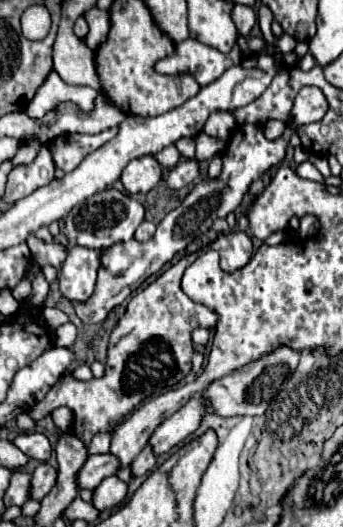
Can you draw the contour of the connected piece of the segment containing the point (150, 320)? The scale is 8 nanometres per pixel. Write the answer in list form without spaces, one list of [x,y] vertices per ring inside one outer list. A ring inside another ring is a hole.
[[[229,232],[221,234],[207,248],[185,256],[169,270],[165,270],[155,282],[151,282],[145,290],[137,292],[127,306],[125,316],[119,320],[109,340],[109,354],[105,364],[105,376],[93,378],[89,382],[81,382],[77,378],[69,378],[69,372],[49,390],[45,400],[41,400],[29,416],[33,420],[41,420],[51,414],[59,406],[69,406],[75,412],[75,434],[89,444],[97,432],[113,430],[129,412],[133,412],[141,402],[161,394],[165,388],[177,386],[191,372],[191,356],[193,342],[191,332],[197,326],[211,328],[217,326],[217,314],[207,306],[193,302],[181,290],[181,274],[207,250],[215,250],[221,256],[221,270],[233,272],[241,270],[245,262],[253,256],[253,242],[247,232]]]

